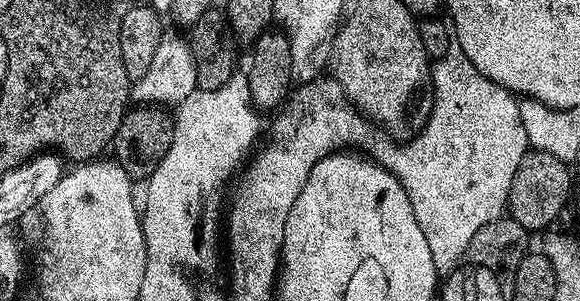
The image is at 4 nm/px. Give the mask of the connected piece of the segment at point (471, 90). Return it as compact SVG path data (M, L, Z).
M455 44L450 47L445 56L437 58L432 63L432 75L433 107L425 126L413 134L408 145L385 146L385 142L377 142L377 146L373 146L373 150L377 150L377 157L373 161L383 168L387 168L403 184L403 188L411 200L411 208L415 208L415 220L419 220L419 228L423 228L423 236L427 236L427 245L431 248L431 260L435 260L438 275L447 276L456 268L457 263L467 252L475 232L479 232L479 228L491 224L506 213L509 205L509 193L511 192L511 180L515 180L515 168L519 168L519 160L523 160L525 151L530 149L530 144L527 140L527 132L523 132L523 120L519 116L518 95L512 94L507 88L503 88L491 80L487 80L487 76L483 76L483 72L479 72L479 68L475 64L471 64L471 60L467 60L467 56L463 56L463 52Z

